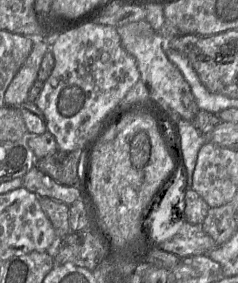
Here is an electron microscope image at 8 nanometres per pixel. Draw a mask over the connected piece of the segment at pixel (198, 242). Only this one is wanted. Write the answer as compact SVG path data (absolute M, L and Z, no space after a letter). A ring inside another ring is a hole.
M185 222L171 239L156 247L173 253L180 258L185 258L188 256L208 255L217 246L214 239L203 230L201 225Z

